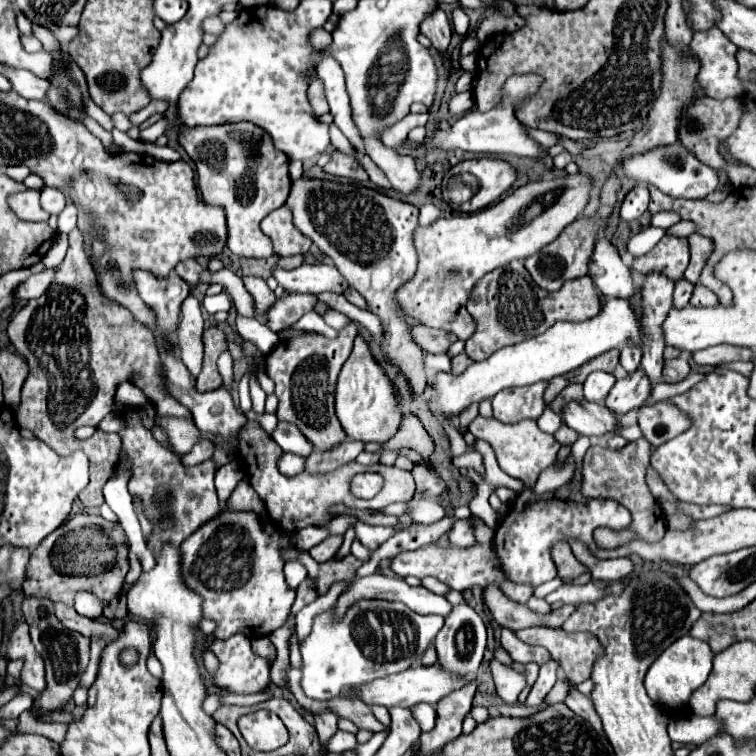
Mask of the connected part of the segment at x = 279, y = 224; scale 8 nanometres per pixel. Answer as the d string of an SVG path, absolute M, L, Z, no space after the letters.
M286 205L266 215L260 227L272 239L277 256L305 255L312 247L312 241L294 227L292 213L286 209Z

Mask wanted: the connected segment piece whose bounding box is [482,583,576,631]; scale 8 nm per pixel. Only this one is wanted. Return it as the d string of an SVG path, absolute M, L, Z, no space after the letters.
M492 583L492 587L484 587L482 599L484 599L488 611L492 613L492 617L496 619L496 623L500 627L512 629L512 631L518 631L524 627L534 627L534 625L560 627L572 615L572 611L576 611L574 605L564 605L562 609L556 609L550 615L538 615L538 613L530 611L526 605L520 605L520 603L508 599L500 591L498 583Z

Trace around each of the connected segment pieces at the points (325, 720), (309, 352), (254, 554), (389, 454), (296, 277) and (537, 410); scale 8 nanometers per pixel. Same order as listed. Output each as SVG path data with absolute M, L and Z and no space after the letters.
M328 711L328 713L316 713L314 717L316 717L314 727L316 727L318 737L320 737L320 753L322 753L322 755L328 755L326 745L328 745L330 737L338 731L338 727L336 727L338 717L336 717L334 713L330 713L330 711Z
M350 323L338 333L334 341L322 335L304 335L290 341L282 341L280 347L266 355L266 375L276 383L276 417L280 421L294 423L306 435L306 439L314 443L314 449L318 451L328 451L348 441L334 413L334 389L338 373L352 351L352 341L356 335L358 325Z
M224 509L220 517L204 523L180 545L180 553L184 555L184 583L188 583L188 587L192 587L192 591L196 591L204 599L204 617L216 623L216 629L212 633L214 637L226 639L234 633L244 633L248 639L266 637L288 619L290 607L294 603L294 591L286 585L282 573L282 537L288 535L280 531L274 535L266 535L256 513L236 513Z
M406 415L402 425L400 425L400 429L396 431L396 435L384 443L384 451L380 453L380 461L386 463L386 465L388 465L388 461L394 461L398 457L394 451L400 449L400 447L412 447L412 449L416 449L426 459L434 451L434 443L428 437L426 429L412 415Z
M300 265L292 271L272 269L272 277L286 293L344 293L348 283L332 265Z
M546 381L528 385L528 387L516 387L508 391L500 391L500 395L494 395L492 407L494 417L502 423L518 423L522 419L538 419L544 411L544 389Z

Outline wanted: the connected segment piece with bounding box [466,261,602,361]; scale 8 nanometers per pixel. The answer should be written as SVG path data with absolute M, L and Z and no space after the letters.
M512 261L504 267L494 269L492 273L484 275L476 289L472 291L472 297L468 301L468 313L476 319L478 329L476 333L466 341L466 355L472 361L482 361L488 355L492 355L496 349L504 345L512 345L518 341L524 341L532 335L544 333L550 329L556 321L586 321L600 313L600 293L596 291L592 279L588 275L564 283L564 287L556 293L544 291L538 287L530 273L524 269L522 261Z

